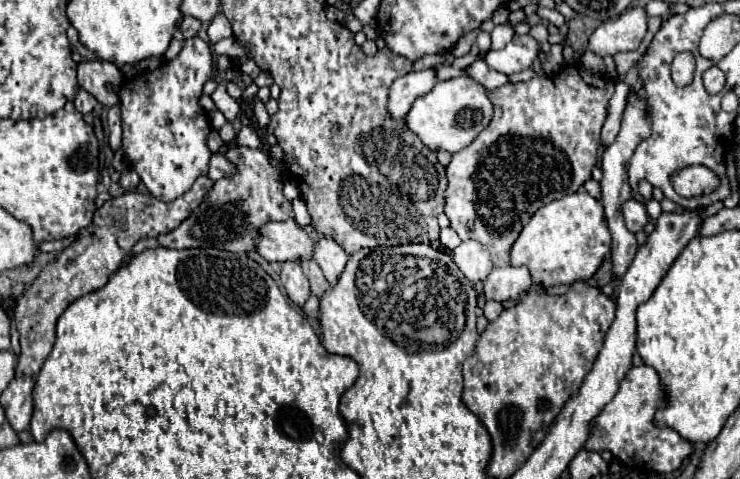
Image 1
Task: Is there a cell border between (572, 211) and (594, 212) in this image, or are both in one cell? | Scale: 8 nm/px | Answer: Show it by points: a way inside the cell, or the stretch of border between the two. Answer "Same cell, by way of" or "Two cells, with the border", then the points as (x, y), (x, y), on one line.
Same cell, by way of (588, 220)

